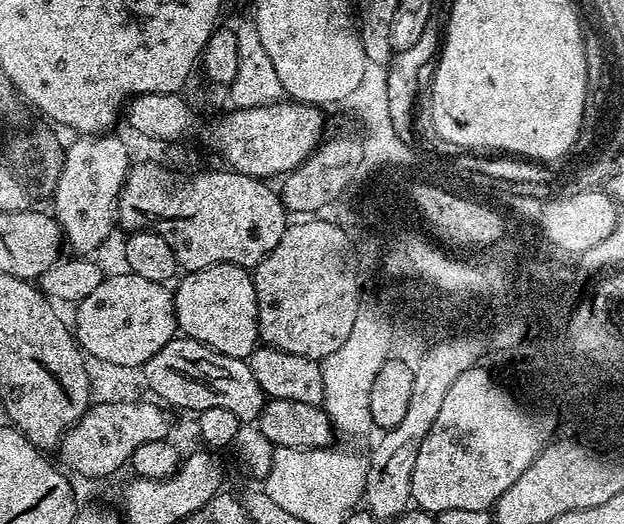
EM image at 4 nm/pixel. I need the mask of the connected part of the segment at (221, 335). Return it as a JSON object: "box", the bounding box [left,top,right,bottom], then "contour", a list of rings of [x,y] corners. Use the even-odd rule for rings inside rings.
{"box":[172,264,259,360],"contour":[[[213,264],[195,272],[186,272],[177,284],[178,289],[175,287],[172,295],[181,335],[241,360],[246,360],[259,347],[256,286],[247,269],[235,264]]]}

